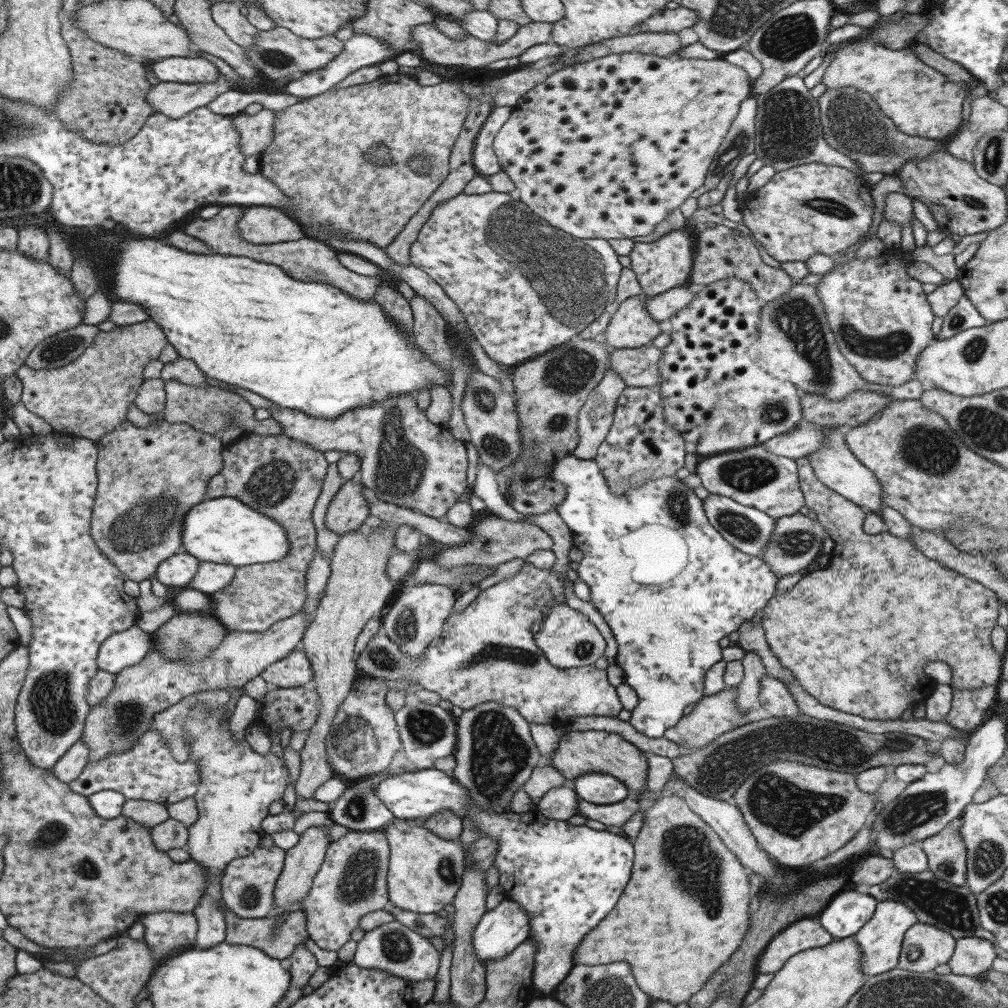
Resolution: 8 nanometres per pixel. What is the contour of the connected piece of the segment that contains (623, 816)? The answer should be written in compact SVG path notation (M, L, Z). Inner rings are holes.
M577 797L576 803L576 814L586 819L597 820L597 822L601 822L604 825L618 826L620 828L639 808L637 800L634 801L626 798L618 803L598 805L588 803Z

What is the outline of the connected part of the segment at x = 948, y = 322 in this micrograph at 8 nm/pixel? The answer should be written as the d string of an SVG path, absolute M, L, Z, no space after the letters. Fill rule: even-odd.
M961 295L957 304L952 306L942 318L939 338L949 338L957 332L968 328L977 328L987 324L987 321L975 310L965 295Z

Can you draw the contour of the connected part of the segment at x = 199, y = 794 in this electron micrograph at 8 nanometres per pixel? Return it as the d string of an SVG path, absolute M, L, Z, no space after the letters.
M193 702L182 722L184 741L190 752L188 759L196 762L199 773L198 787L192 796L196 802L197 818L186 828L188 837L184 856L208 872L208 883L192 911L197 919L192 946L195 950L207 950L224 941L225 922L218 904L222 902L220 880L225 867L234 857L247 856L256 849L263 833L260 822L268 815L267 807L277 798L282 800L289 780L287 769L279 757L270 751L267 755L259 755L245 741L233 741L227 730L228 722L219 727L219 718L224 711L224 706L211 709L201 702Z

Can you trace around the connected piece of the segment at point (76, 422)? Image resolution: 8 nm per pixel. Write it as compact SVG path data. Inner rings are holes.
M151 320L99 331L82 353L65 366L33 370L21 365L15 371L22 384L21 404L43 418L52 432L70 433L75 438L97 442L126 420L128 406L144 381L143 368L158 358L167 343L161 328Z

